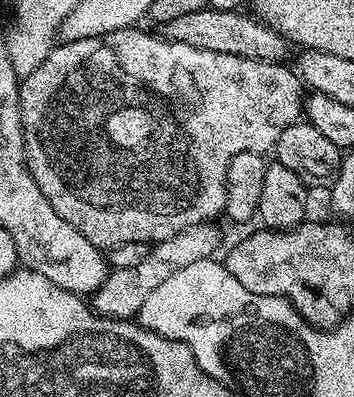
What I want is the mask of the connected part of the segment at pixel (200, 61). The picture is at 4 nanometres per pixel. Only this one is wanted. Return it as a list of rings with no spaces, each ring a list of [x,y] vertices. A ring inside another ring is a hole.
[[[138,26],[121,28],[103,36],[80,38],[71,44],[65,42],[59,43],[48,54],[48,58],[44,58],[44,62],[40,62],[36,66],[36,70],[32,70],[32,74],[21,77],[18,85],[18,89],[20,90],[20,122],[22,123],[24,146],[26,147],[26,169],[32,174],[36,186],[40,186],[40,194],[44,194],[44,198],[48,198],[52,210],[56,210],[56,214],[60,214],[60,218],[64,218],[64,222],[68,222],[76,230],[80,230],[80,234],[84,234],[84,238],[88,238],[88,242],[92,242],[92,246],[96,246],[99,250],[118,248],[121,244],[146,244],[145,246],[153,246],[161,240],[172,238],[180,234],[182,230],[188,230],[197,224],[210,224],[214,222],[217,216],[221,217],[223,215],[226,206],[226,171],[228,170],[228,162],[232,158],[236,158],[236,154],[240,154],[241,152],[266,154],[269,148],[271,151],[277,145],[280,134],[284,134],[284,130],[288,130],[288,126],[299,123],[300,117],[304,112],[304,85],[298,79],[298,73],[294,71],[293,67],[287,66],[282,62],[269,64],[263,60],[240,58],[236,54],[216,54],[212,50],[196,50],[196,46],[188,46],[184,42],[167,40],[161,35],[158,35],[159,37],[153,36],[152,33],[141,32],[140,29],[141,27]]]

